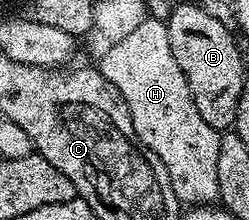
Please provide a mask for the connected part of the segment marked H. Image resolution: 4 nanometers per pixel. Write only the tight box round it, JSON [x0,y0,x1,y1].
[98,16,220,204]

